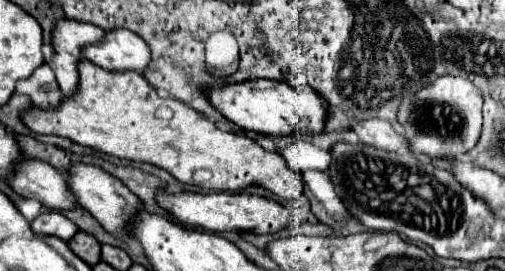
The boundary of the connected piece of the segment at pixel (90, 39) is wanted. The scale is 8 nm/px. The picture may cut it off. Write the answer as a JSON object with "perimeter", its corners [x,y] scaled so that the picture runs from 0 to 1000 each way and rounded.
{"perimeter":[[[143,70],[115,77],[103,122],[107,203],[91,232],[111,269],[111,292],[127,358],[143,358],[154,328],[154,306],[158,306],[154,232],[166,218],[162,210],[166,173],[198,159],[206,129],[210,129],[206,107],[178,85],[154,85]]]}

